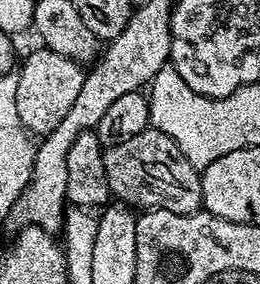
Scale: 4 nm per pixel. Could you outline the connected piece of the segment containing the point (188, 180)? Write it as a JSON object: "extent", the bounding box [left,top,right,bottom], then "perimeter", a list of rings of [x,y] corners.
{"extent":[103,128,203,215],"perimeter":[[[146,128],[132,138],[107,146],[103,155],[110,192],[119,202],[135,209],[181,215],[194,215],[203,208],[201,172],[162,130]]]}

